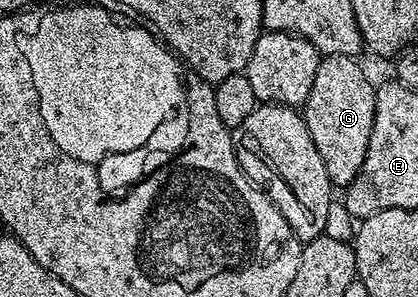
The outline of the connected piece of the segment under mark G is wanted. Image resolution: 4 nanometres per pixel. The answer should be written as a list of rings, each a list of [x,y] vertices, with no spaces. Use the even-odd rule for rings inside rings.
[[[328,55],[318,60],[316,77],[312,80],[312,93],[308,93],[304,104],[306,128],[312,137],[312,145],[316,145],[320,158],[324,160],[324,169],[328,169],[328,177],[335,188],[345,189],[360,173],[360,165],[364,165],[364,153],[368,153],[368,141],[372,137],[372,121],[376,101],[374,100],[375,84],[370,84],[368,76],[362,72],[357,58],[348,55]]]

